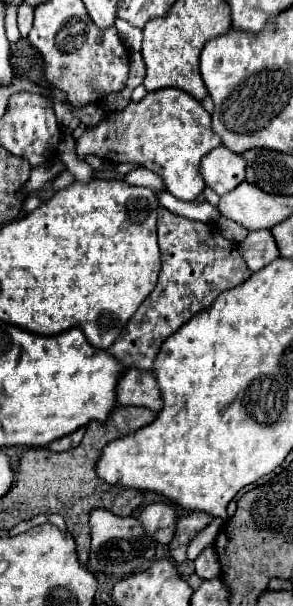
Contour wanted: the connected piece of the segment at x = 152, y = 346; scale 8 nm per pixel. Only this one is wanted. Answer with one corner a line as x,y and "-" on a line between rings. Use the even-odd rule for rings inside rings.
159,207
157,229
161,249
161,273
157,287
129,319
115,345
109,347
113,357
125,367
139,365
143,369
151,369
161,343
169,335
185,325
193,315
209,309
219,293
233,289
251,277
251,271
247,269
237,247
225,239
217,227
173,215
165,207

